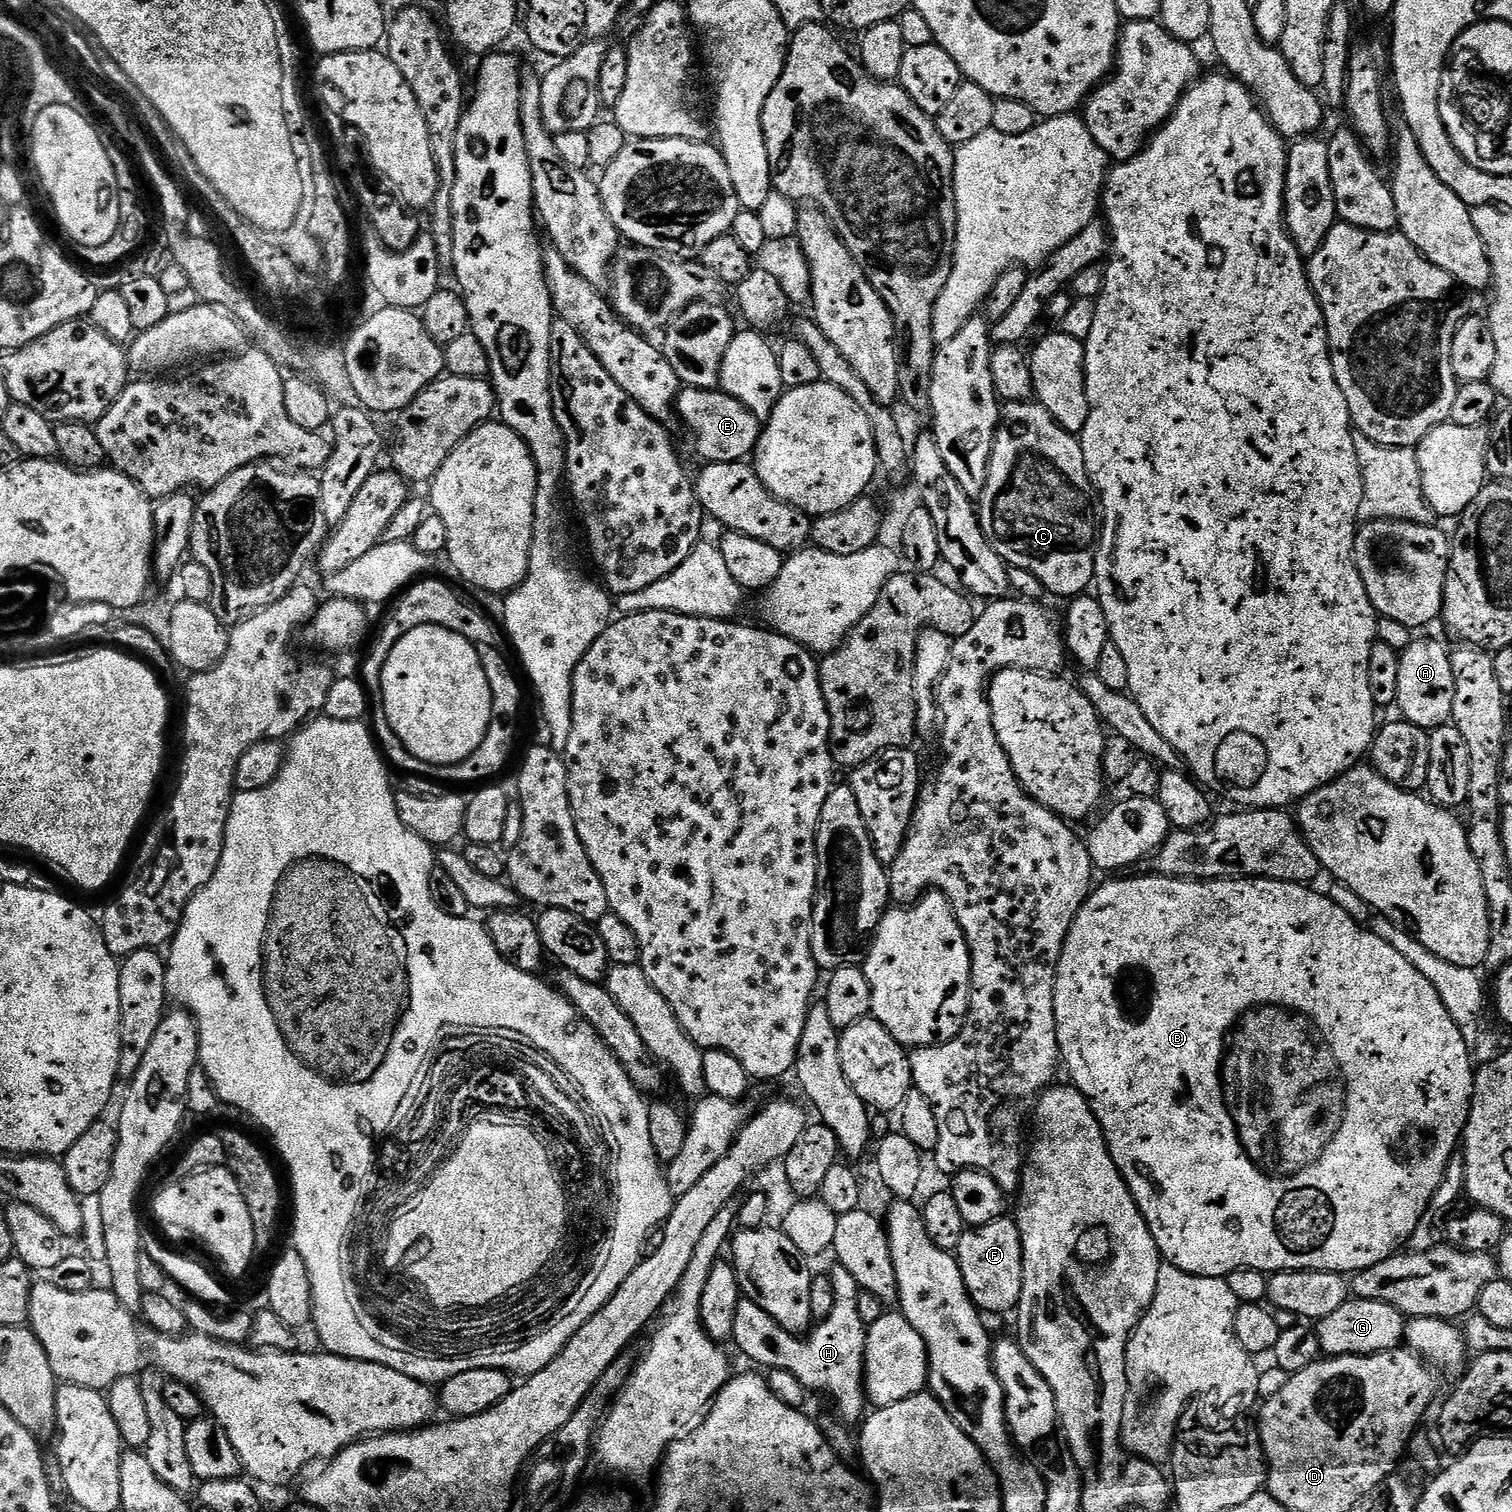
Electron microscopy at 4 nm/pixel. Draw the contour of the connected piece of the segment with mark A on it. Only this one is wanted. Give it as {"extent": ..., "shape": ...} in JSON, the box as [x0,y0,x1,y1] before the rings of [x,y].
{"extent":[1395,639,1454,730],"shape":[[[1413,639],[1412,645],[1405,652],[1400,653],[1398,666],[1398,698],[1395,707],[1400,708],[1399,715],[1416,724],[1419,728],[1431,730],[1439,728],[1441,724],[1451,721],[1452,707],[1454,706],[1454,670],[1449,649],[1443,648],[1436,640]]]}

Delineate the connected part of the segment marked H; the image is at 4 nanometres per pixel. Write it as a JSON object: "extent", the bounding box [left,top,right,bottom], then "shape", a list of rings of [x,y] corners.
{"extent":[732,1265,868,1425],"shape":[[[833,1265],[828,1275],[834,1288],[836,1301],[834,1310],[824,1320],[819,1321],[801,1339],[797,1333],[782,1330],[762,1306],[741,1299],[734,1318],[732,1340],[740,1347],[740,1352],[748,1360],[761,1364],[764,1370],[788,1370],[798,1378],[798,1382],[809,1393],[821,1392],[836,1403],[835,1415],[845,1425],[863,1421],[866,1416],[866,1397],[864,1394],[864,1351],[868,1329],[858,1315],[858,1294],[854,1278],[845,1267]]]}

